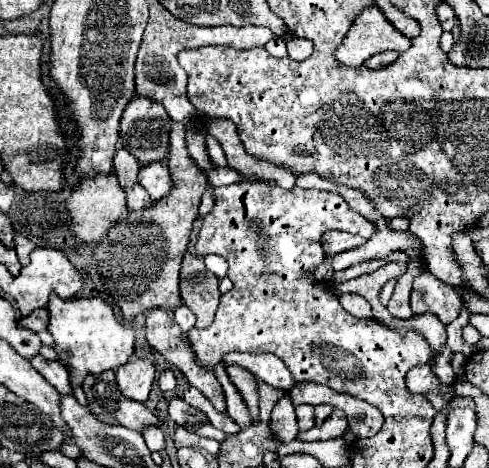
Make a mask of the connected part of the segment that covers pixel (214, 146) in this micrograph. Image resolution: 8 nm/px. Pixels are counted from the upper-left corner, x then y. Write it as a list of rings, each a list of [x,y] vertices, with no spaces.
[[[206,135],[206,147],[208,147],[208,155],[212,159],[212,163],[216,167],[224,167],[226,165],[226,157],[224,157],[224,151],[220,147],[220,143],[212,137],[212,135]]]

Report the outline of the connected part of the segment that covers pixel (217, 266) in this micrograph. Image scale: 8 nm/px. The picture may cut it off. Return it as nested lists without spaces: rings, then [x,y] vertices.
[[[206,255],[206,257],[204,257],[204,263],[206,263],[206,267],[208,267],[210,271],[216,273],[218,279],[222,279],[222,277],[226,275],[226,271],[228,271],[228,265],[226,265],[226,261],[224,261],[220,255]]]

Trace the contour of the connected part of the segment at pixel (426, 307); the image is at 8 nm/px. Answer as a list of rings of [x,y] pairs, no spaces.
[[[422,273],[414,279],[414,289],[410,293],[410,307],[414,315],[432,313],[444,325],[448,325],[458,317],[460,305],[458,293],[432,273]]]

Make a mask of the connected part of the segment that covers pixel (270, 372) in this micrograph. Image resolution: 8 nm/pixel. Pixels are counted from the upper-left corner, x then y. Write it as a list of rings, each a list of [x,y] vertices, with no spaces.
[[[232,351],[232,355],[222,357],[224,365],[240,365],[248,369],[252,375],[256,375],[260,381],[280,387],[284,391],[292,389],[294,379],[286,365],[272,353],[242,353],[242,351]]]

